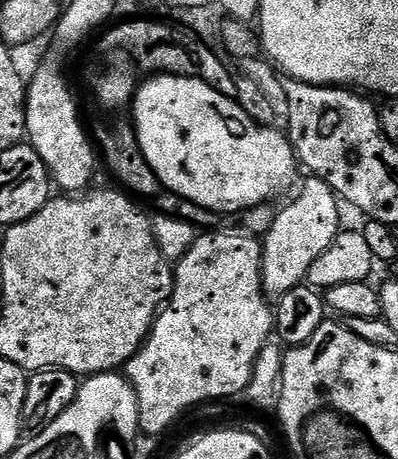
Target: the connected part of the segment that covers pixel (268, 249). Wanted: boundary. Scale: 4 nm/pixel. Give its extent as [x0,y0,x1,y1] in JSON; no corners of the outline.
[260,177,342,300]

